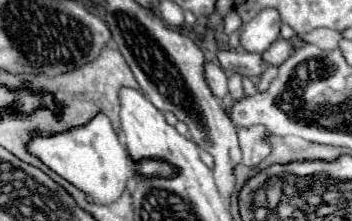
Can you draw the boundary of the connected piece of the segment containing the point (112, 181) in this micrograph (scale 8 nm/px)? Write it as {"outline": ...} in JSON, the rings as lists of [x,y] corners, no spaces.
{"outline":[[[98,114],[92,122],[88,122],[88,126],[76,128],[66,134],[58,134],[52,138],[34,136],[34,140],[28,144],[28,152],[38,156],[50,170],[54,170],[56,174],[60,174],[62,178],[72,182],[76,188],[86,192],[88,200],[92,200],[96,204],[114,202],[122,194],[132,172],[140,172],[142,176],[174,174],[172,166],[168,166],[166,162],[160,162],[160,160],[132,162],[126,154],[126,148],[120,144],[110,120],[104,114]]]}

